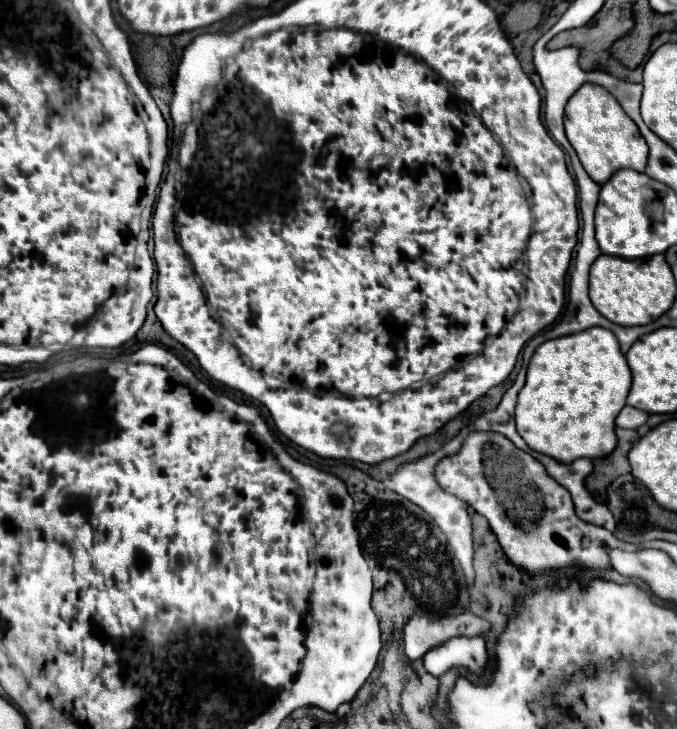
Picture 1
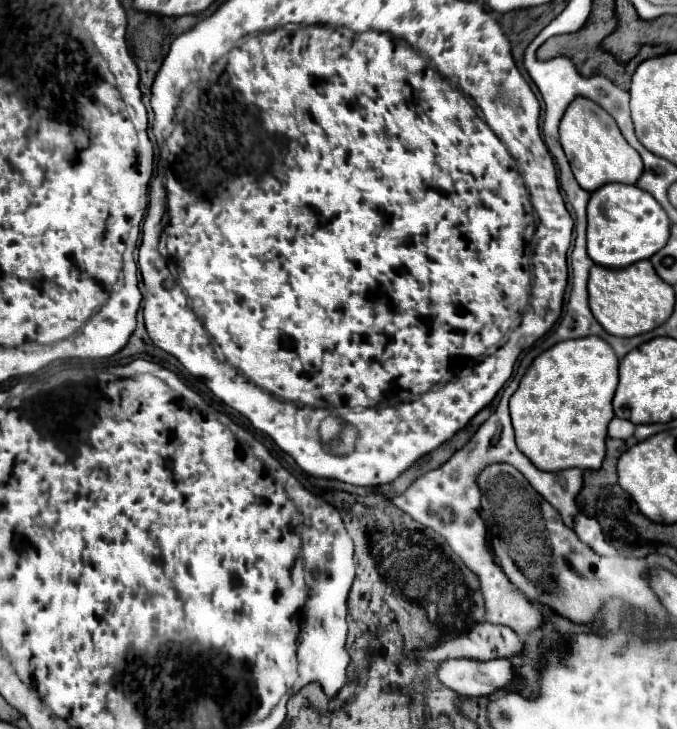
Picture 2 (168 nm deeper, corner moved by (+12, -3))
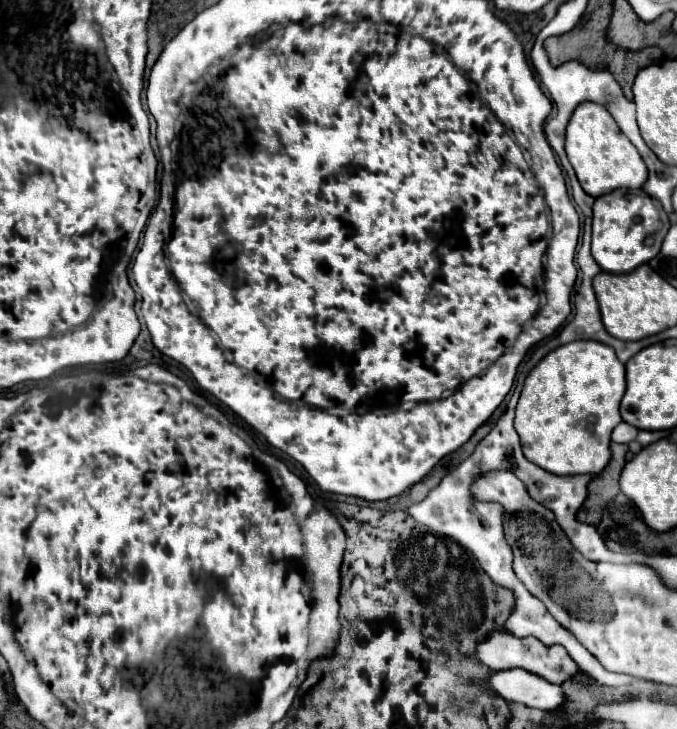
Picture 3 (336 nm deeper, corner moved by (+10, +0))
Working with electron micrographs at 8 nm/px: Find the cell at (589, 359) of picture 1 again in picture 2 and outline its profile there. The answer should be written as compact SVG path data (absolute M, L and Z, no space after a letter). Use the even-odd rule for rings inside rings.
M588 336L568 342L558 342L532 360L520 380L518 390L510 398L510 416L516 432L516 446L540 470L560 472L566 468L598 470L606 456L606 426L614 418L612 398L618 386L618 358L602 338Z

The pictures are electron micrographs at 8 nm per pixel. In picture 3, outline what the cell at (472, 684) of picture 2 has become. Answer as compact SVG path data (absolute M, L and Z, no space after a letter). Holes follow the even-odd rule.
M524 669L496 671L486 681L498 695L508 703L522 703L526 707L554 711L564 705L566 695L560 685L552 685L538 675L532 675Z

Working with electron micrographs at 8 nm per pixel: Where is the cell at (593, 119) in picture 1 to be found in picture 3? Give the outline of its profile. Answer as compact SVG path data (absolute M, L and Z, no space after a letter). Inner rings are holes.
M582 103L576 107L566 127L566 153L582 189L594 197L606 195L618 187L640 189L648 179L646 165L636 147L620 131L618 123L606 111L606 107L598 103Z

